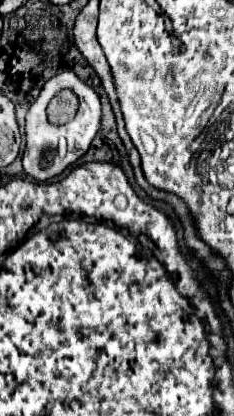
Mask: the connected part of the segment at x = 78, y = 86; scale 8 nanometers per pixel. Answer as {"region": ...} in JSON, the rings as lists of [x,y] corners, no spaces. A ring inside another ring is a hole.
{"region":[[[63,71],[55,77],[51,77],[45,83],[45,87],[41,89],[37,101],[27,111],[27,123],[25,123],[25,137],[27,137],[25,141],[27,143],[25,143],[25,153],[23,153],[23,171],[37,181],[49,181],[49,179],[61,175],[69,165],[73,165],[79,157],[83,157],[87,153],[91,139],[99,131],[99,125],[101,125],[99,95],[87,83],[83,83],[73,71]],[[63,89],[71,89],[79,97],[79,109],[77,109],[77,115],[73,121],[57,127],[47,121],[45,109],[47,109],[49,101],[53,99],[53,95],[57,95]]]}

